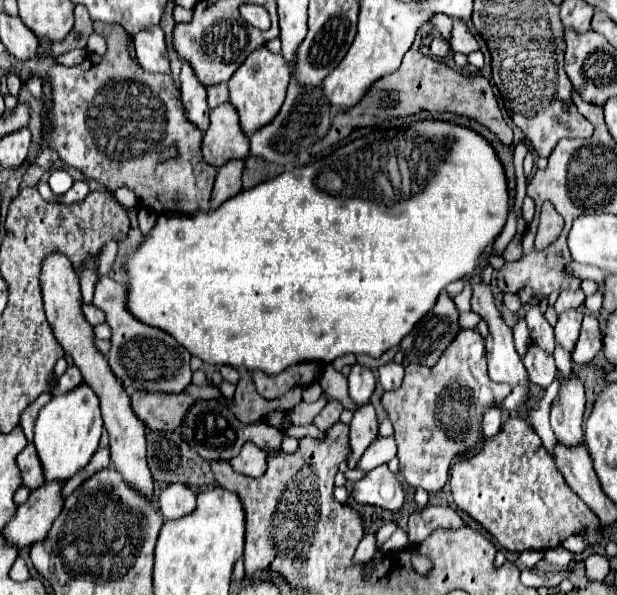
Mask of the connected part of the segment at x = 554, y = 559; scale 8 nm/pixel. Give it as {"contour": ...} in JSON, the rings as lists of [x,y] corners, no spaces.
{"contour":[[[556,547],[550,551],[544,551],[544,559],[556,567],[568,567],[570,563],[580,563],[584,559],[584,555],[582,553],[568,553],[566,549]]]}

